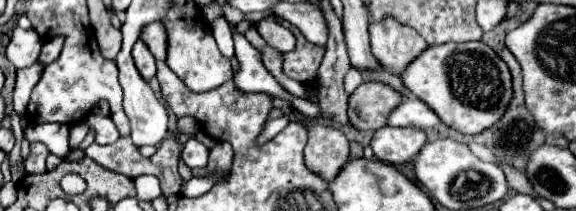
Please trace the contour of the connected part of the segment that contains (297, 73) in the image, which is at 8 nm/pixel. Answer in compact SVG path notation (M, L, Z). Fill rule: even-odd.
M276 18L276 22L280 22L286 28L290 28L294 32L294 36L298 38L298 44L292 52L284 54L284 74L288 78L294 78L298 82L314 82L316 80L316 72L320 66L320 60L324 58L324 46L316 46L316 44L308 44L308 40L304 40L304 34L286 20Z

